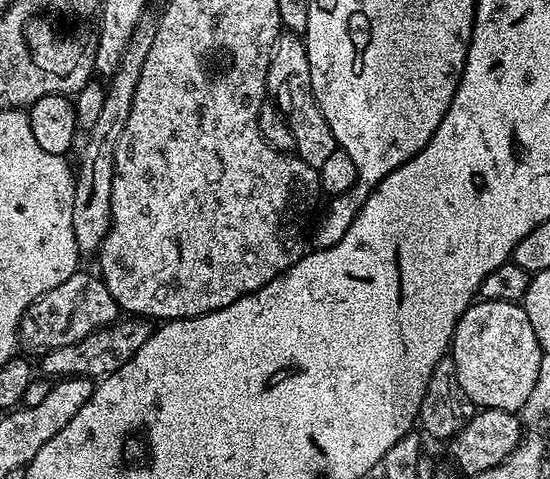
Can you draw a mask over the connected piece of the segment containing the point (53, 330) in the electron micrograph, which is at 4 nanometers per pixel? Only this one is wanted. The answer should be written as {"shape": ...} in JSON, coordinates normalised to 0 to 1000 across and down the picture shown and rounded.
{"shape":[[[142,562],[113,595],[98,595],[76,620],[69,620],[47,645],[36,664],[36,716],[58,733],[82,737],[133,720],[149,712],[164,695],[200,681],[220,664],[218,639],[200,620],[200,603],[193,603],[180,572],[158,574],[153,562]]]}

